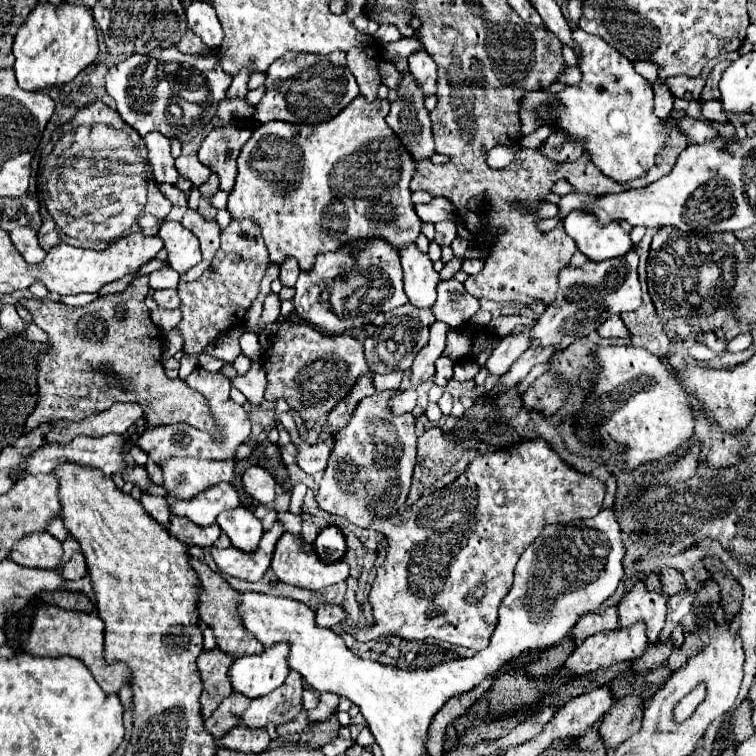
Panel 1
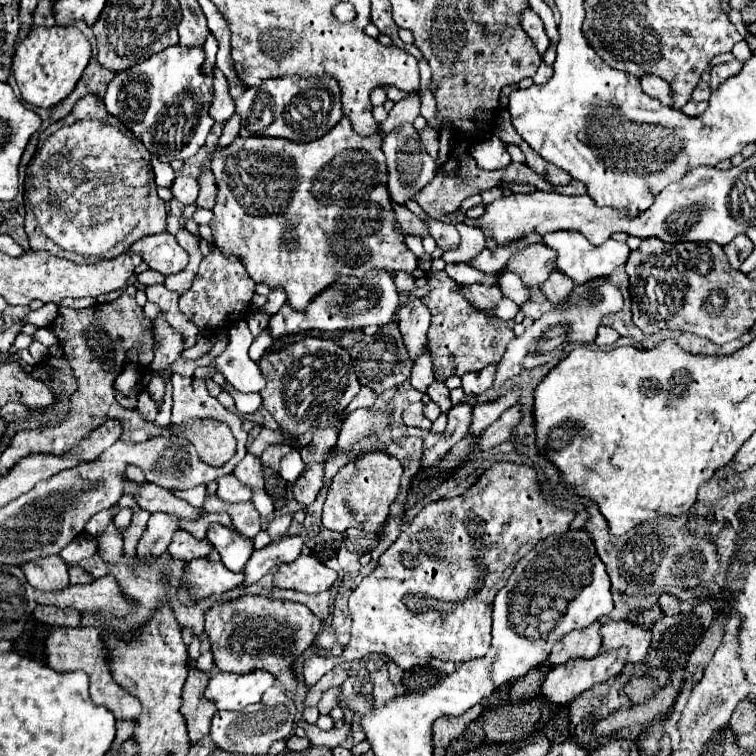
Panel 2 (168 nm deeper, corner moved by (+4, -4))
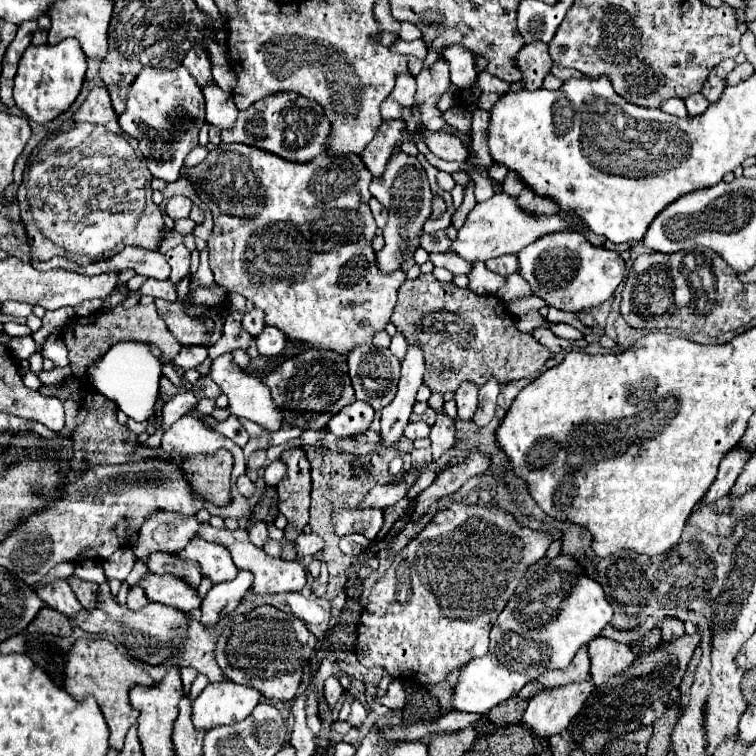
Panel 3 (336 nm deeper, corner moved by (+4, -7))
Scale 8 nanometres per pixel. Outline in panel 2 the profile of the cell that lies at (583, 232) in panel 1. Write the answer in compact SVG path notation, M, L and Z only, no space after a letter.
M576 231L546 233L542 241L544 241L548 247L560 251L558 261L556 261L556 267L558 267L562 273L566 273L568 277L572 277L576 285L586 283L586 281L596 279L596 277L608 277L618 265L626 263L628 255L630 255L630 249L628 249L626 243L608 239L608 241L604 241L602 245L592 245L582 233L576 233Z

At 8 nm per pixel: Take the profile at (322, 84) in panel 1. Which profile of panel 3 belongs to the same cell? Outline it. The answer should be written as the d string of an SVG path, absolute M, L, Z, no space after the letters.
M280 92L258 100L244 112L238 112L234 128L222 132L222 142L256 146L292 162L310 162L324 152L324 142L328 134L330 122L326 120L324 110L316 102L310 102L296 92Z

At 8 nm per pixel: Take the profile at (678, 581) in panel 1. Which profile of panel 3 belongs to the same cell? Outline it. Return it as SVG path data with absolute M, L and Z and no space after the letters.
M676 618L662 620L660 630L662 630L662 642L672 642L672 640L684 636L684 624L680 620L676 620Z

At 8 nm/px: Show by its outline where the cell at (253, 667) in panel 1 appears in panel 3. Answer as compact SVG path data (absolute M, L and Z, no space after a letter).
M230 680L208 684L192 702L192 724L196 730L210 730L222 724L244 720L260 702L256 688L240 686Z

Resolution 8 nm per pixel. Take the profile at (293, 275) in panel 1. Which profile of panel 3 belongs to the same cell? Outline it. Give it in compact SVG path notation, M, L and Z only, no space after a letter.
M250 310L244 314L242 318L242 328L250 334L250 336L258 336L264 328L264 312L260 310Z

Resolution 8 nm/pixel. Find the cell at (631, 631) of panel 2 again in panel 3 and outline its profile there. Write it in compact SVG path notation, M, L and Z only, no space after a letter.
M602 636L588 644L588 656L592 664L592 680L596 686L604 684L612 676L618 676L634 662L630 646Z

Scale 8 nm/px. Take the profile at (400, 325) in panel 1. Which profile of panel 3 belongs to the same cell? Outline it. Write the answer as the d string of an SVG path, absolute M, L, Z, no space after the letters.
M358 346L348 356L348 368L356 400L372 404L376 412L394 400L400 378L400 362L390 350Z

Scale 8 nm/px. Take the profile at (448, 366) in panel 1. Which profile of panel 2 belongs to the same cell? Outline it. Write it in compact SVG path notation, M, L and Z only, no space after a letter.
M432 381L430 387L426 389L426 393L430 395L432 401L436 401L442 407L442 413L448 413L452 403L450 403L450 389L442 383L442 381Z

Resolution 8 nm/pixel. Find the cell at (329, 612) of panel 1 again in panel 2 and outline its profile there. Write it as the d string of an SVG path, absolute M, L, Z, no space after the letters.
M242 595L232 601L216 603L206 613L204 633L208 635L214 665L226 673L248 673L252 669L266 669L276 675L288 693L294 693L298 679L292 661L312 647L322 621L302 603L276 601L260 595Z

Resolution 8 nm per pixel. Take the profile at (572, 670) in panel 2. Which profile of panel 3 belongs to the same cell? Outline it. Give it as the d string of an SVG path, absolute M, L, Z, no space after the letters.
M592 680L580 684L566 684L554 690L542 690L528 702L522 724L530 728L538 738L550 738L554 734L560 734L580 712L584 700L592 690Z

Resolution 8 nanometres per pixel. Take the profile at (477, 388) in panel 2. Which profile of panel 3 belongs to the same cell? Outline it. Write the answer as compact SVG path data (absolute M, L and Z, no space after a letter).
M466 382L456 390L454 400L456 400L456 408L458 408L458 420L470 420L478 406L478 388L474 384Z

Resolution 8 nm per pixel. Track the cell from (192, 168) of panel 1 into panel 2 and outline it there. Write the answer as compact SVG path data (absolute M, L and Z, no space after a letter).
M180 175L174 179L172 183L172 193L178 201L182 201L184 205L190 205L196 201L198 193L200 193L200 185L196 181L196 177L190 177L190 175Z

